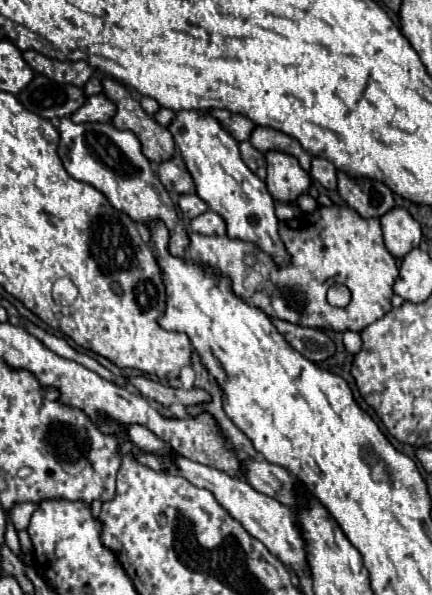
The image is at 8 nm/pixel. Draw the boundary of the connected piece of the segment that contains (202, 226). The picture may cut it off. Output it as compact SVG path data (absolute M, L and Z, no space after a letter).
M206 211L200 217L192 219L190 227L192 227L192 231L202 233L202 235L226 235L226 223L214 211Z

